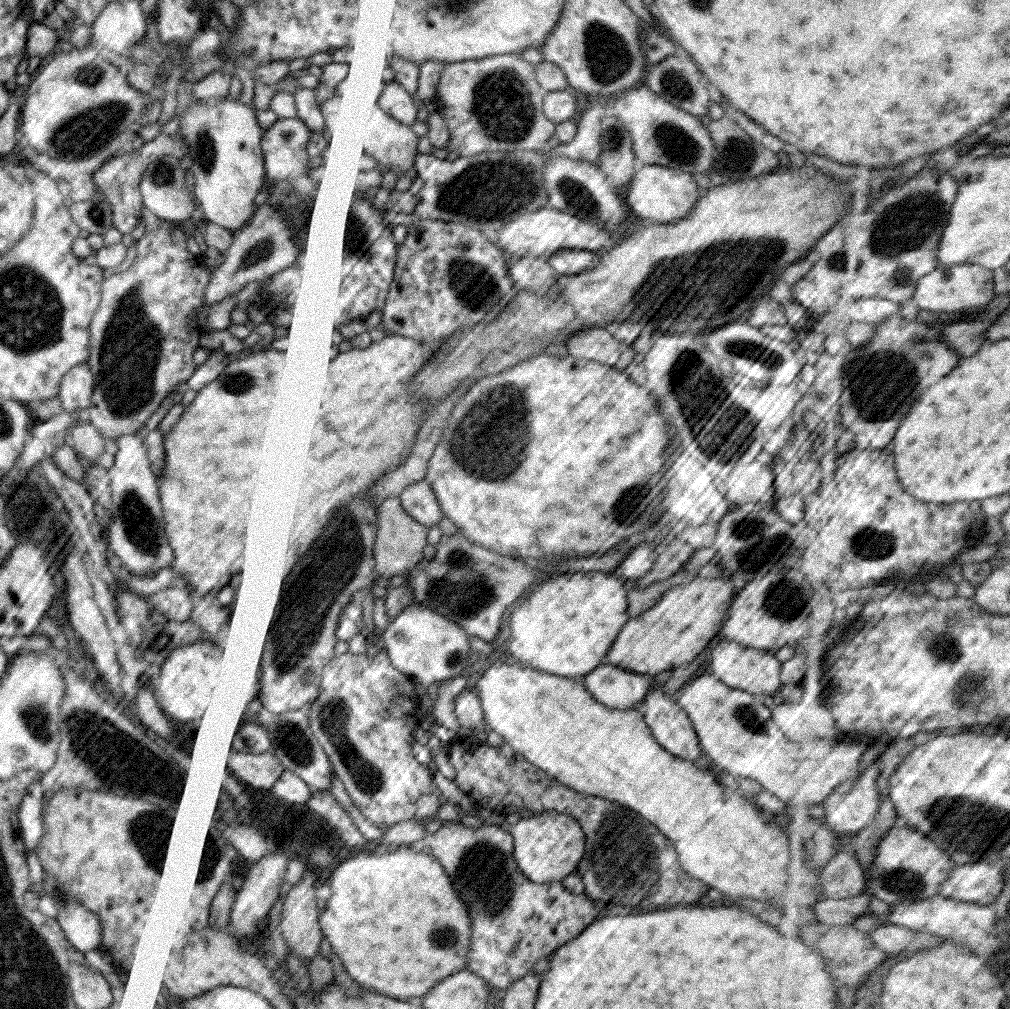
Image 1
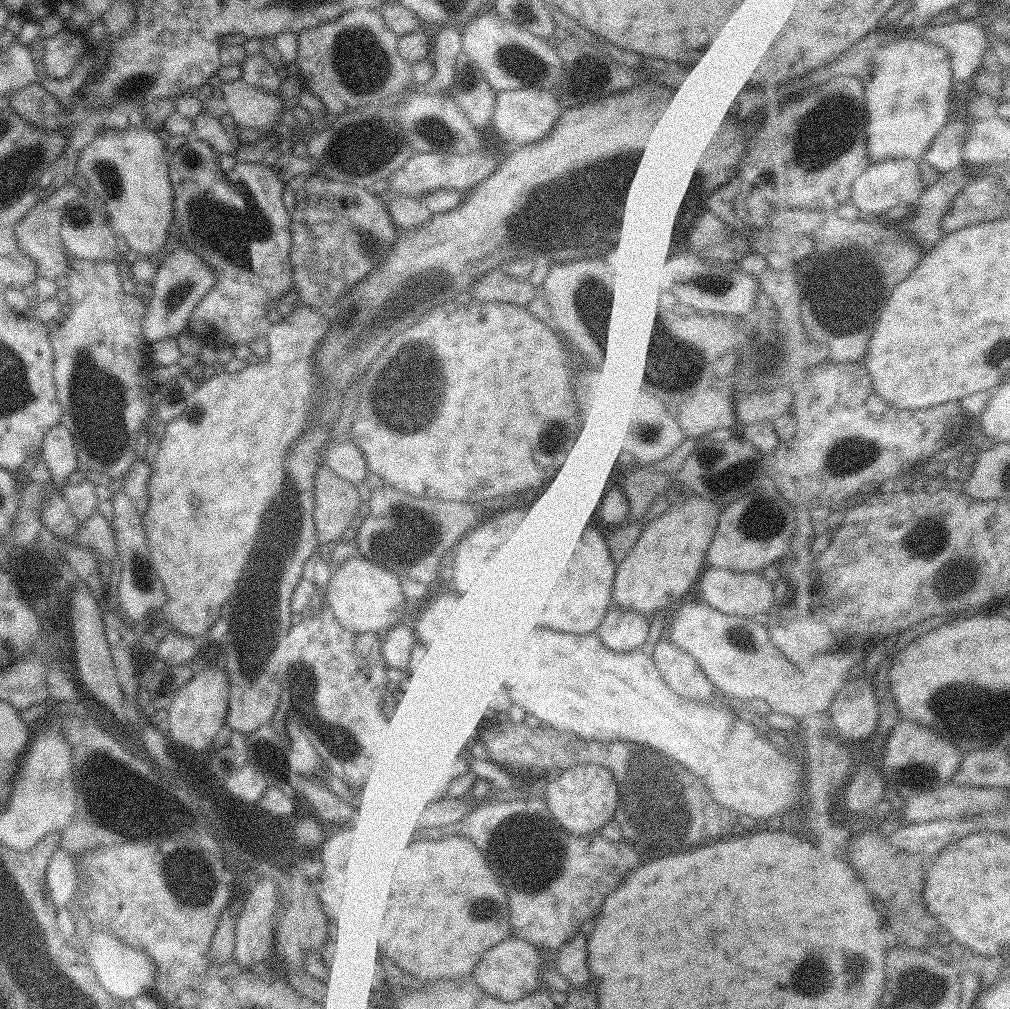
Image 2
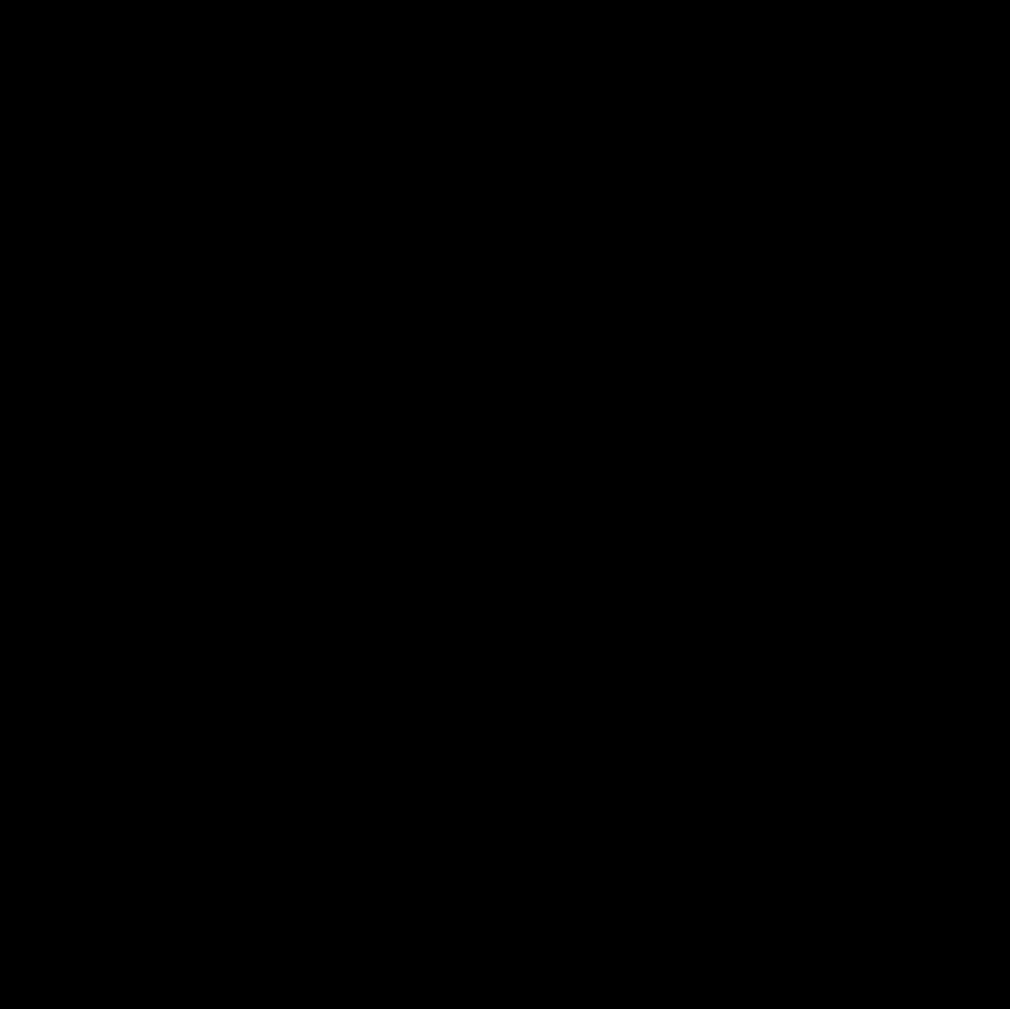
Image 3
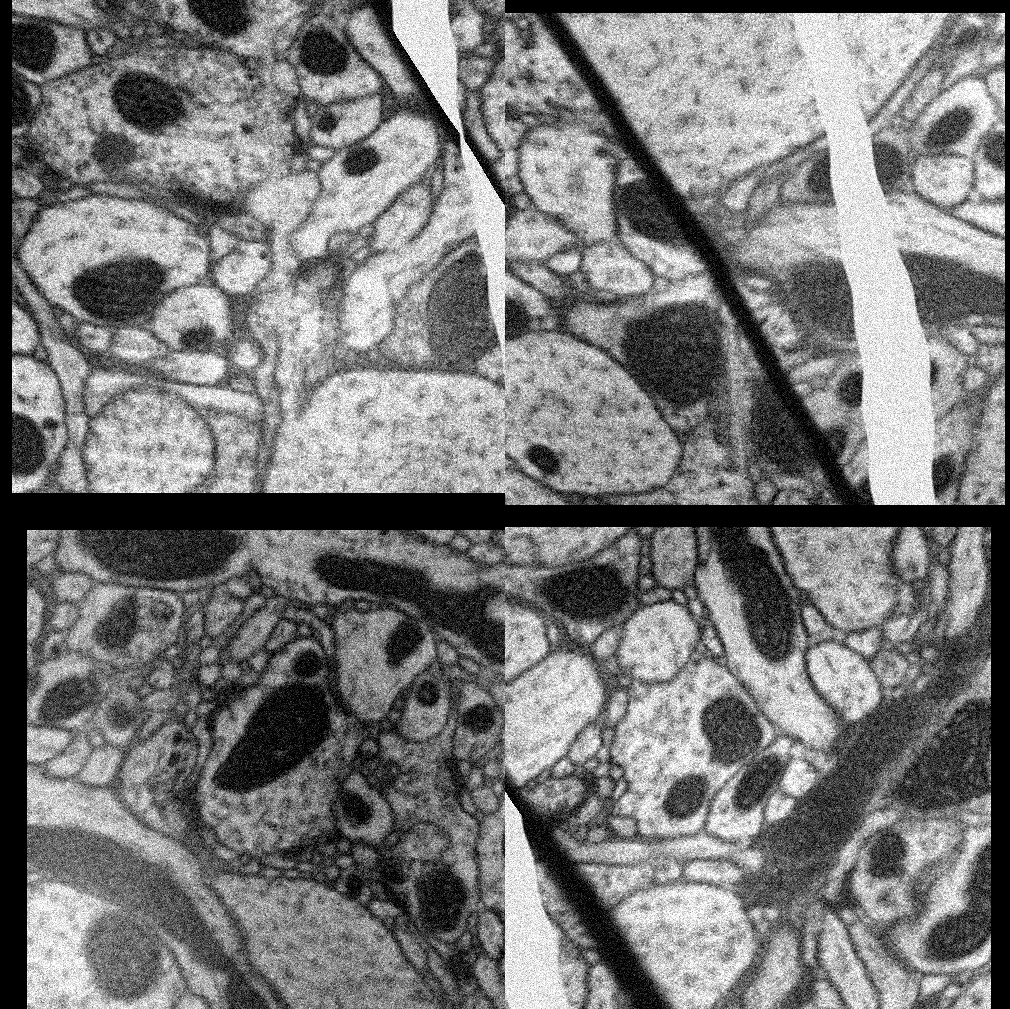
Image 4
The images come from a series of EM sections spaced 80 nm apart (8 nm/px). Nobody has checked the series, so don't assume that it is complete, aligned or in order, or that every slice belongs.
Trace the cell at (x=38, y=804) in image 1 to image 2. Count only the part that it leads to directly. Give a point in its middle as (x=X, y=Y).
(x=62, y=879)

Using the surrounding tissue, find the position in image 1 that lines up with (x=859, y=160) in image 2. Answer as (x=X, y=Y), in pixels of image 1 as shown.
(x=933, y=258)

